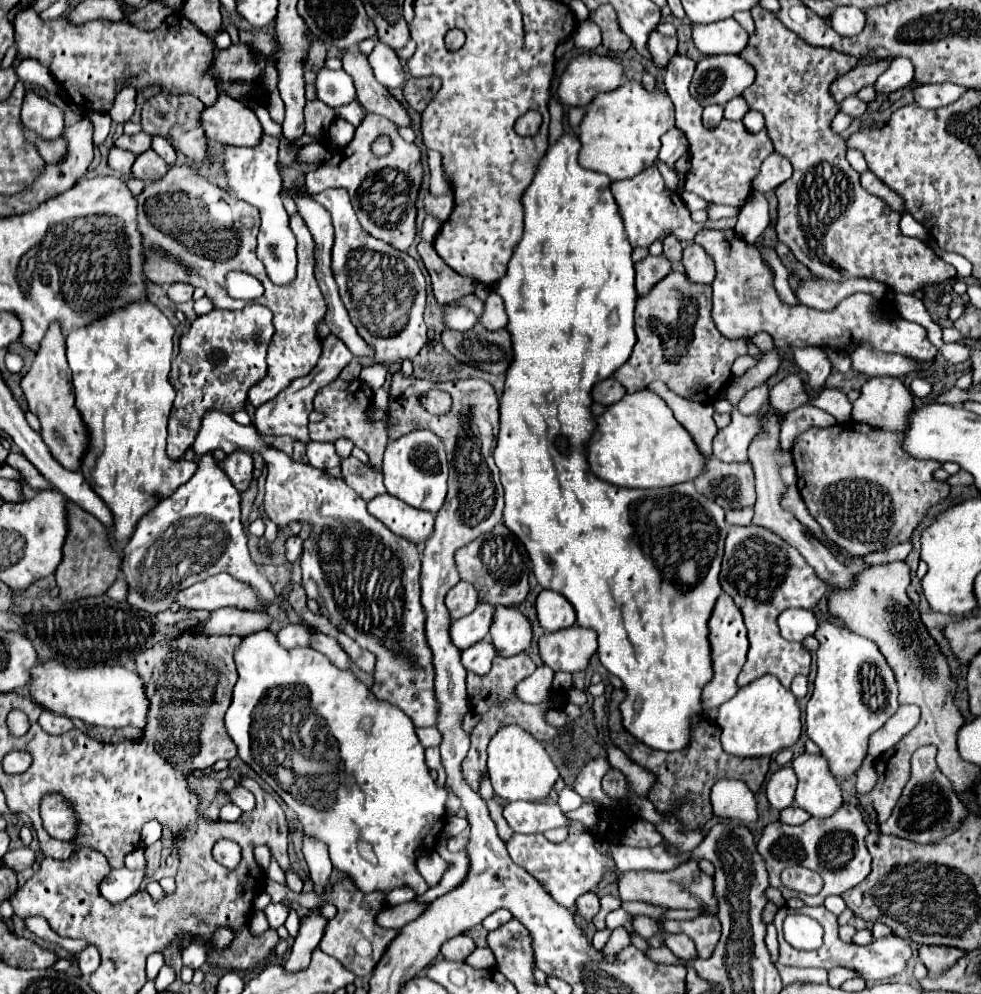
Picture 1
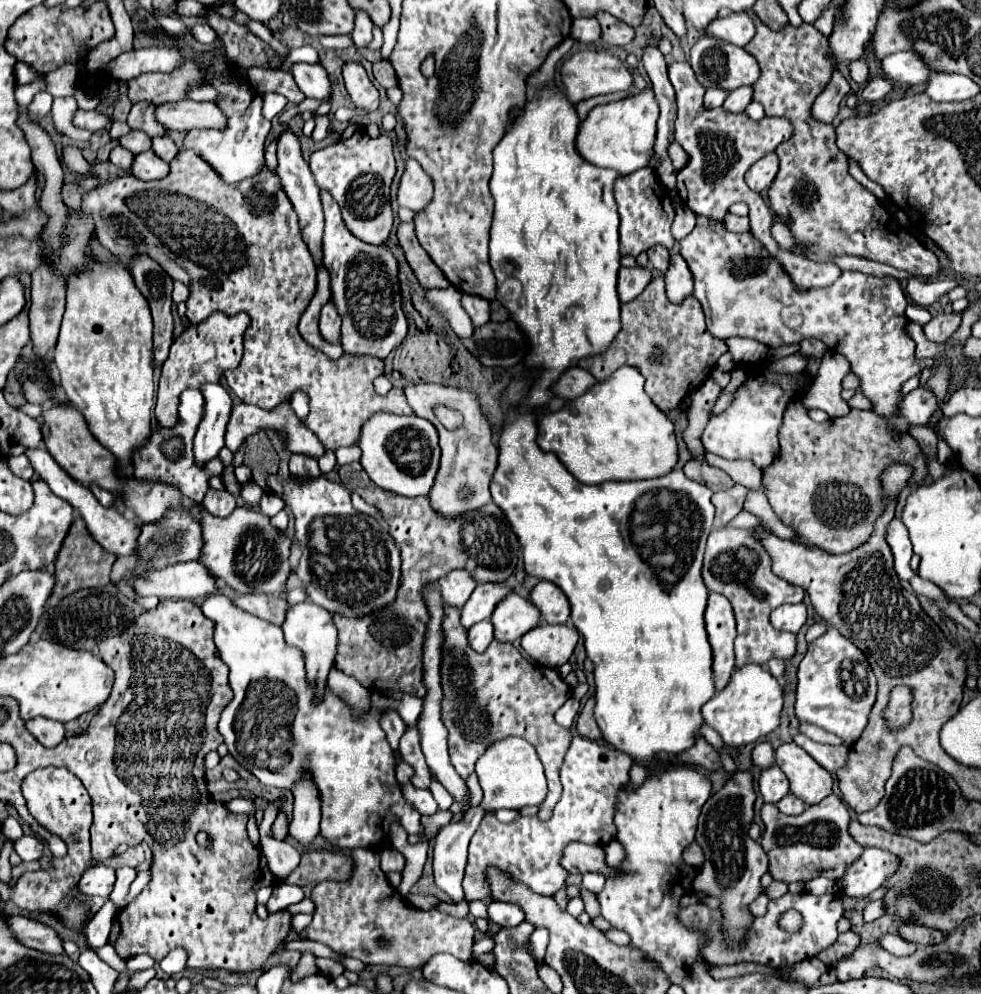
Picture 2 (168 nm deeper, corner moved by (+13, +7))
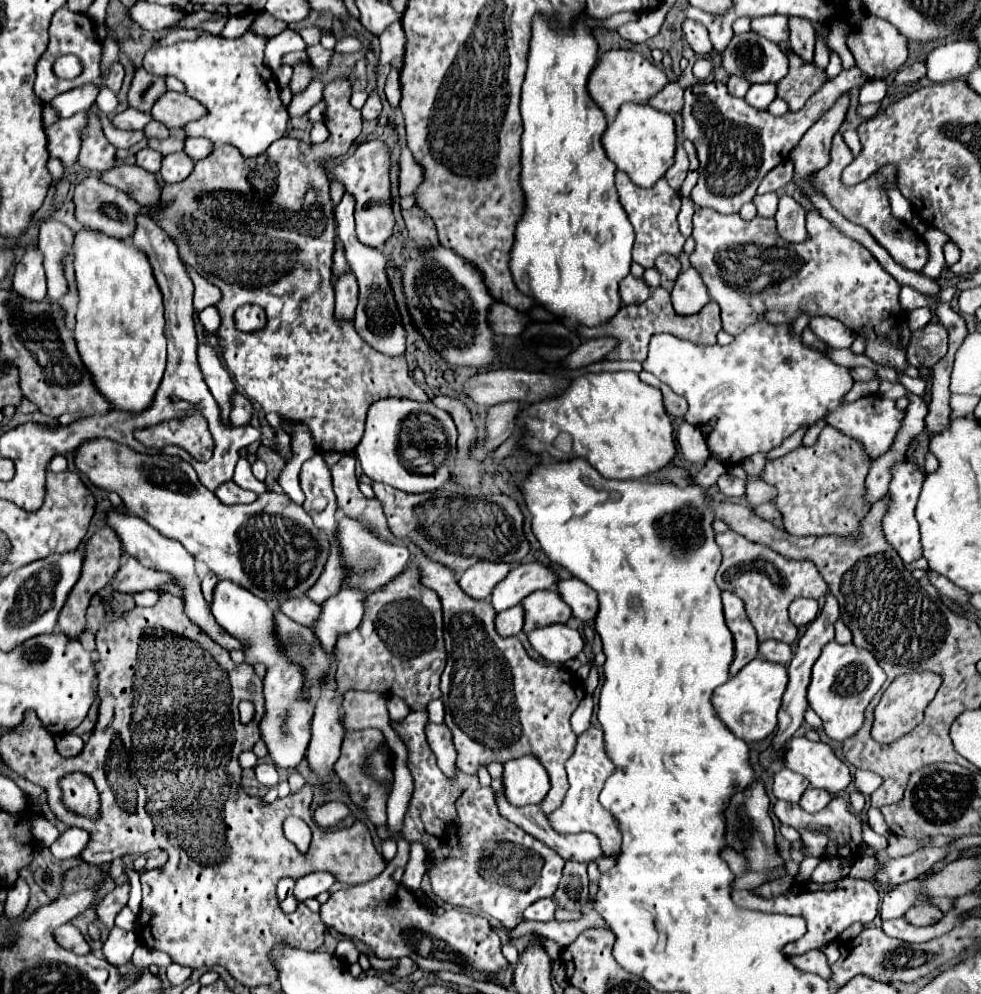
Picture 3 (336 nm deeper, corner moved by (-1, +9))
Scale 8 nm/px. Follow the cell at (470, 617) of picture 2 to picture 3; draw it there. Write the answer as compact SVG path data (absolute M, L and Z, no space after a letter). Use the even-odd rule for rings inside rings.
M541 563L515 565L507 577L493 589L491 605L497 613L519 605L529 593L539 589L551 589L557 585L557 577Z

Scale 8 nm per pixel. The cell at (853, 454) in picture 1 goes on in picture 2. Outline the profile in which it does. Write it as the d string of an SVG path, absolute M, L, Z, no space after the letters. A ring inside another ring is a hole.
M793 401L783 417L779 443L783 449L783 457L763 469L765 495L783 525L791 527L797 533L799 543L819 547L831 555L853 551L871 537L873 523L883 511L879 475L887 465L895 461L911 463L915 467L915 473L909 485L921 483L927 477L927 459L923 457L917 441L911 435L901 435L901 439L893 439L893 435L889 435L887 431L887 421L873 411L851 409L845 417L815 423L809 419L801 401Z

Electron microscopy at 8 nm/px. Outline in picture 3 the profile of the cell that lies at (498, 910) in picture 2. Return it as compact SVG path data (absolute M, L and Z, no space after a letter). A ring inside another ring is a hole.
M553 899L535 901L529 909L525 909L523 917L525 919L535 919L535 921L551 921L553 919Z

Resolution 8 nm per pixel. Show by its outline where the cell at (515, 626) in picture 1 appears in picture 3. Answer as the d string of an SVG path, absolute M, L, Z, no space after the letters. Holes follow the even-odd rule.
M553 589L531 593L527 599L521 601L521 607L525 611L525 633L547 627L551 623L565 623L571 617L571 609Z

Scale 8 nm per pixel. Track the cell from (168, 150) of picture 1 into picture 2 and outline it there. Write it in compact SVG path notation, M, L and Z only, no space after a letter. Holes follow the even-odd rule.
M163 135L163 137L155 137L153 139L153 151L155 151L155 155L159 155L163 161L169 163L169 161L175 159L179 147L173 143L173 139L169 139L167 135Z

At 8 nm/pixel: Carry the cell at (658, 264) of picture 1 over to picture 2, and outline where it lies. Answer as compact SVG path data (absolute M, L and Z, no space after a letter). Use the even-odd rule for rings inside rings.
M633 267L633 269L619 269L619 279L617 279L617 293L621 303L633 301L651 281L651 269L643 267Z

